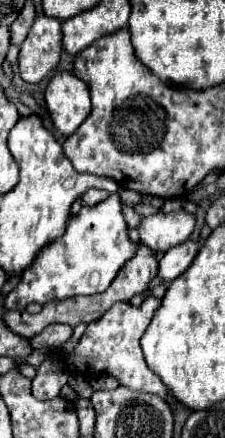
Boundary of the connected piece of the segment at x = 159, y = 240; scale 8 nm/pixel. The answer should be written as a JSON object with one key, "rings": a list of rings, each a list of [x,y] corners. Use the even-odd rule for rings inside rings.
{"rings":[[[185,210],[163,214],[157,212],[147,216],[137,226],[141,242],[155,252],[165,252],[189,238],[195,228],[195,214],[187,214]]]}

